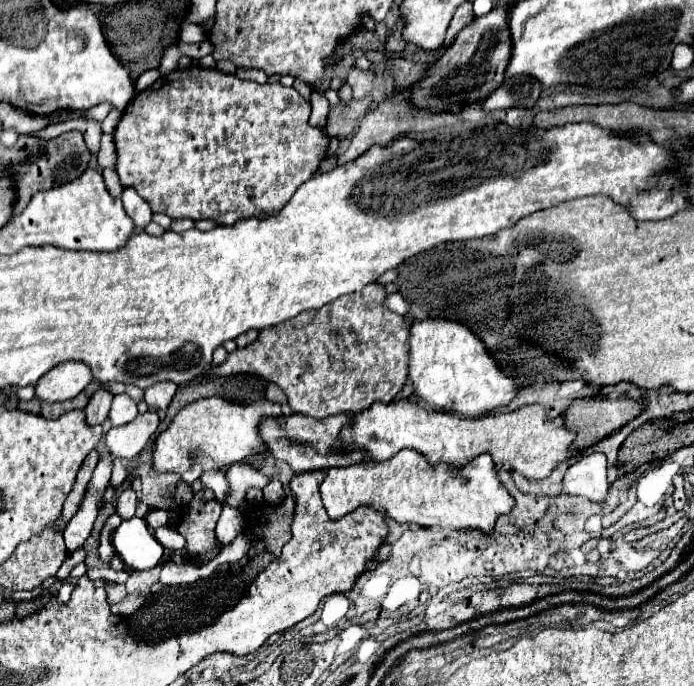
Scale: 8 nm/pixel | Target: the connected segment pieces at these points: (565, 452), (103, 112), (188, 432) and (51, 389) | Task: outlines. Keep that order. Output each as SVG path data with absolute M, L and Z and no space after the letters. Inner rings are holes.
M400 399L400 401L392 401L388 405L386 403L376 403L376 405L368 407L366 411L358 413L356 423L352 427L342 429L342 433L338 437L338 447L342 447L342 449L360 447L368 453L366 459L374 459L374 461L390 459L400 449L416 449L416 451L420 451L428 457L430 465L438 465L440 461L444 461L444 463L450 463L452 467L458 467L462 463L470 461L472 457L488 451L496 465L506 465L506 467L510 467L510 471L522 473L528 479L544 479L560 463L574 457L574 449L572 449L574 439L576 439L576 433L572 433L564 425L556 425L556 421L546 415L546 409L542 405L526 405L526 407L520 407L520 409L512 411L512 413L484 415L484 417L470 419L470 417L450 415L446 411L428 411L428 409L412 403L410 399Z
M102 103L102 105L96 105L96 107L88 109L88 111L86 111L86 117L88 117L88 119L96 119L96 121L104 121L110 111L112 111L112 105Z
M208 397L200 399L192 405L186 405L168 425L166 431L162 431L154 445L154 469L156 471L176 471L186 483L192 483L198 479L204 471L210 469L226 469L234 463L250 463L254 467L262 467L268 455L268 445L260 437L260 421L266 417L280 417L282 407L280 403L272 403L268 399L256 401L254 405L236 405L230 401L224 401L222 397Z
M82 361L56 365L36 383L36 397L40 401L66 401L76 397L92 381L92 371Z

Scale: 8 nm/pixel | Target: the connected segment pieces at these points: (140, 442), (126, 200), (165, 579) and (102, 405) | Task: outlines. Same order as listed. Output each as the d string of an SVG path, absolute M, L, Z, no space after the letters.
M144 413L138 415L132 423L110 427L110 431L106 433L106 447L112 457L134 459L156 433L158 421L158 413Z
M131 187L124 188L121 196L126 213L132 217L136 229L144 229L152 221L152 209Z
M172 561L162 563L160 571L160 583L162 585L182 585L182 583L192 583L196 579L208 577L212 573L212 561L204 567L194 567L194 565L176 565Z
M98 389L90 397L90 403L86 405L86 421L88 421L88 425L98 425L108 417L112 399L114 399L114 395L110 391L106 391L106 389Z

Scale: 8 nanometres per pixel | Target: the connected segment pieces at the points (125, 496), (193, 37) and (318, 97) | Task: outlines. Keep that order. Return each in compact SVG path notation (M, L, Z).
M130 487L130 489L122 491L122 495L120 495L120 499L118 499L118 505L116 505L116 513L118 513L122 519L130 519L130 517L134 517L134 513L136 513L136 505L138 505L136 493L134 493L134 489Z
M183 23L180 31L180 39L186 43L198 43L206 39L206 29L201 25Z
M312 87L312 95L310 95L310 103L312 103L312 115L310 115L310 121L312 125L326 125L326 115L330 111L330 105L328 105L328 99L316 89Z

